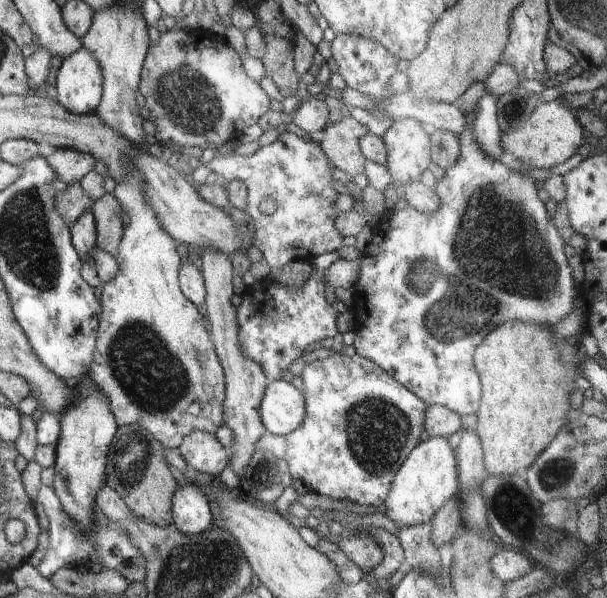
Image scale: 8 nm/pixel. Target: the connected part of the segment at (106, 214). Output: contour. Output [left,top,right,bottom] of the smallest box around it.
[90,193,125,256]

